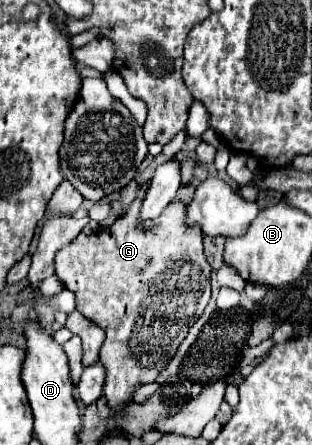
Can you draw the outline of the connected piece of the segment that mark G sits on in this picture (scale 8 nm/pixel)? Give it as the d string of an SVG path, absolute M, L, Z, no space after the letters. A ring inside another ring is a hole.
M145 186L129 212L109 230L79 234L55 258L55 272L75 294L77 310L107 334L99 362L105 368L103 394L115 410L131 402L129 396L137 386L155 382L211 298L211 266L203 254L203 234L197 226L185 230L185 204L173 202L159 218L137 222L141 194Z

